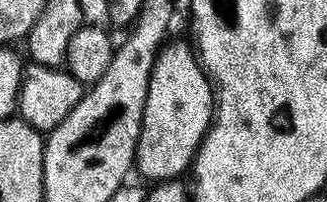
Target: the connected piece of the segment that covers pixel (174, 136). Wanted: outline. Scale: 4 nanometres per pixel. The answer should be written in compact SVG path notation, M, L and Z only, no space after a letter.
M167 43L155 58L155 66L151 72L151 81L148 82L147 102L143 108L142 133L139 134L138 148L135 150L137 171L140 170L150 179L150 182L176 180L194 163L194 155L210 128L214 118L216 92L212 81L204 71L195 49L186 44Z

